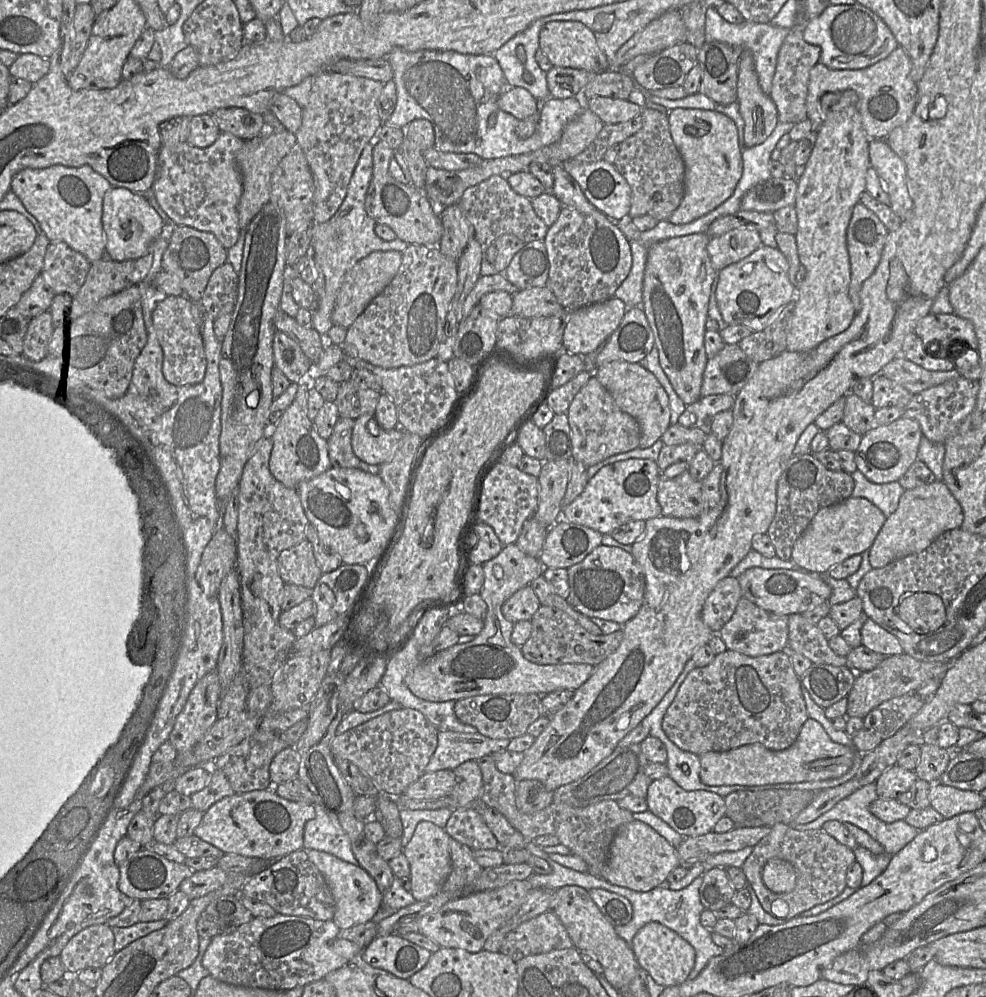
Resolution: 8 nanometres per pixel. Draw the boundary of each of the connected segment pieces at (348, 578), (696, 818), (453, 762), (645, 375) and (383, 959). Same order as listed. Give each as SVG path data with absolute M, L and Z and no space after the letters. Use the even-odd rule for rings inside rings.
M345 564L340 565L336 570L323 573L314 586L311 599L316 605L314 615L315 628L321 627L339 616L345 616L353 602L360 595L363 586L369 576L369 564Z
M670 776L652 780L647 791L649 810L684 837L694 837L714 831L714 826L726 814L724 798L706 790L687 791Z
M438 732L438 745L425 768L430 773L442 769L455 769L469 760L478 760L485 755L505 750L509 739L493 739L476 732Z
M611 361L597 367L592 375L609 391L617 406L638 422L641 431L638 448L652 446L671 425L668 394L656 376L640 363Z
M399 934L377 936L362 951L366 963L384 969L393 975L408 979L421 970L432 953Z

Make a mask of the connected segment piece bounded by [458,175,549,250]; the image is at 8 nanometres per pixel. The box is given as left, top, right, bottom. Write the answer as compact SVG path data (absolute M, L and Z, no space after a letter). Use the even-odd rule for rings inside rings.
M492 176L467 188L460 198L458 206L473 226L475 239L481 244L483 250L504 234L514 235L525 244L532 241L543 241L549 228L535 213L531 200L516 193L509 185L506 176Z

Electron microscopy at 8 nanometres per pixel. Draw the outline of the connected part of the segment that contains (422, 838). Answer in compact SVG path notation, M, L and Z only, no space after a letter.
M420 822L402 850L410 864L411 893L416 901L436 895L451 872L450 835L432 822Z

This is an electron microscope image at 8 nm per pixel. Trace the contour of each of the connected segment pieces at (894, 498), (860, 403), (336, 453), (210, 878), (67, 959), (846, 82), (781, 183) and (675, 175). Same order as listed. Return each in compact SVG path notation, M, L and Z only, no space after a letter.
M858 469L852 474L855 482L851 497L863 497L876 505L888 517L896 511L900 497L905 489L898 481L874 483L868 480Z
M849 392L842 422L852 431L864 435L875 426L876 408L871 402L865 402L857 395Z
M339 417L330 438L327 440L327 450L331 467L359 468L360 460L352 450L351 438L354 420Z
M218 866L207 870L194 871L191 876L181 882L178 890L193 900L220 888L228 876L229 874Z
M107 924L86 927L74 935L59 958L68 976L87 968L102 968L115 954L114 934Z
M902 47L895 49L884 60L857 70L835 70L818 62L810 70L806 99L807 118L813 129L818 129L825 120L821 107L824 94L853 90L858 96L858 111L866 136L870 139L886 139L895 128L907 122L915 108L918 89L911 68L911 59Z
M772 177L747 191L741 200L741 210L773 213L794 206L797 187L797 179Z
M644 108L642 118L642 128L619 145L619 153L613 165L632 191L628 219L648 215L658 221L667 220L684 196L685 164L672 139L668 113Z

